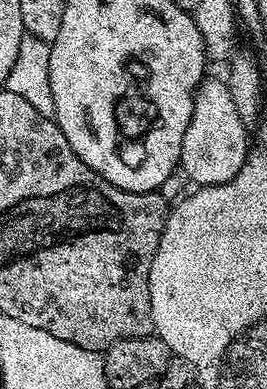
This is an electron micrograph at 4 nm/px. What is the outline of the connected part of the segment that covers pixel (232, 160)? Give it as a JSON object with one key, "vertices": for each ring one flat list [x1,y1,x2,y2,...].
{"vertices":[[204,76,195,92,193,115,189,119,189,127,185,127,185,139,181,139,179,169,195,187,229,183,229,179,241,171,249,152,249,130,237,113,227,82,222,76,211,76]]}

